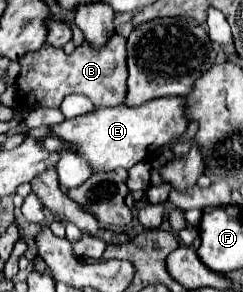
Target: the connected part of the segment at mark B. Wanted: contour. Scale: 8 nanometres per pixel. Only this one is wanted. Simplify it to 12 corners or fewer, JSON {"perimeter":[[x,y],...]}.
{"perimeter":[[125,38],[71,56],[49,44],[19,60],[17,92],[59,108],[87,94],[95,108],[123,104]]}

